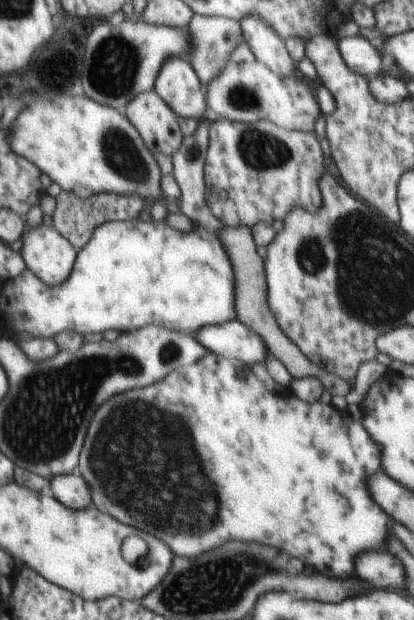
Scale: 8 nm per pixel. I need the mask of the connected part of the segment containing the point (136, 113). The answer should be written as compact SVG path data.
M153 89L135 95L127 103L125 116L152 153L173 157L181 148L184 135L178 116Z

